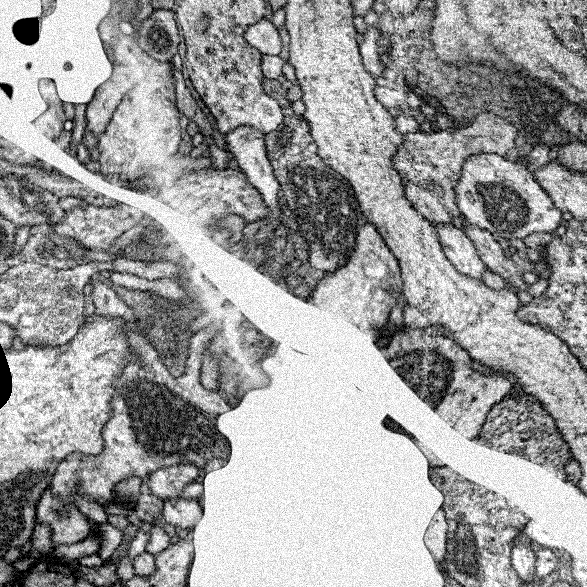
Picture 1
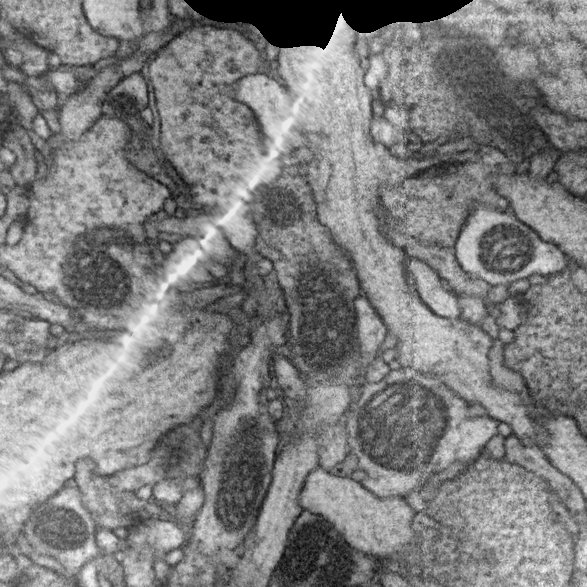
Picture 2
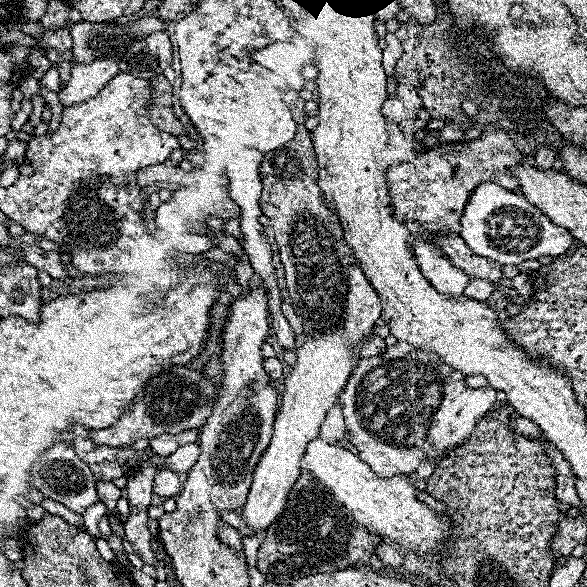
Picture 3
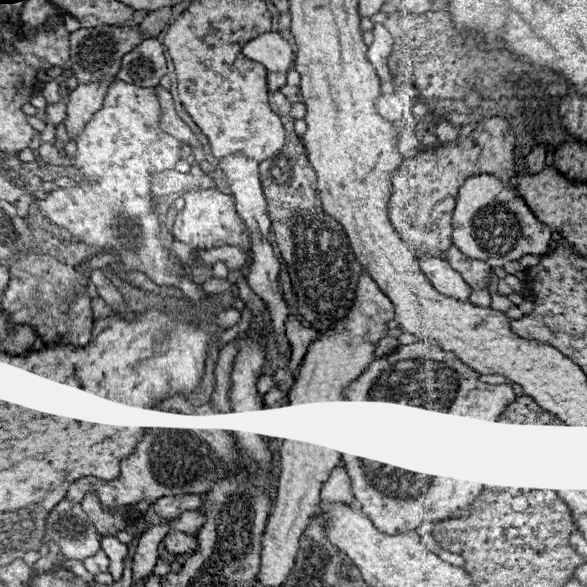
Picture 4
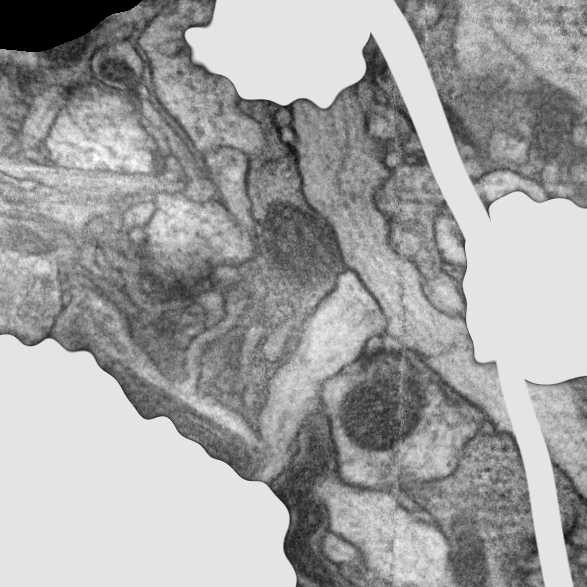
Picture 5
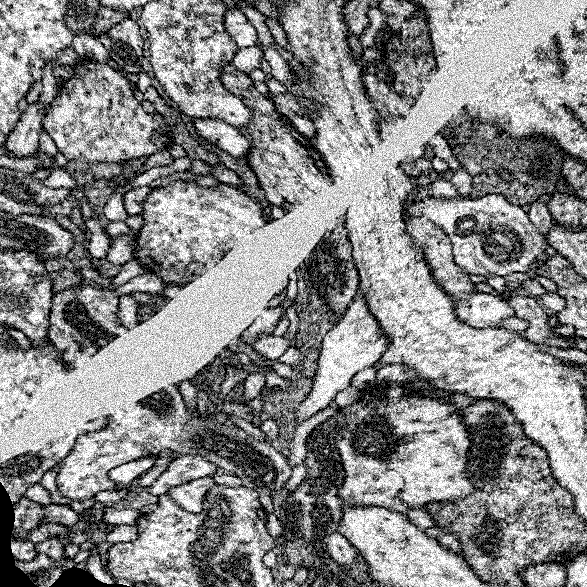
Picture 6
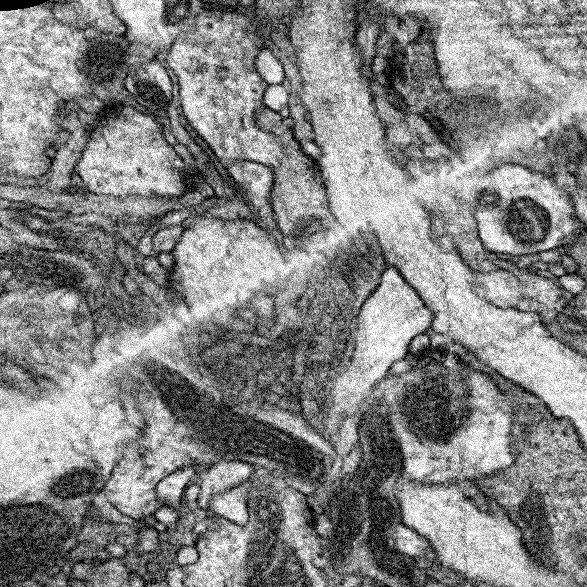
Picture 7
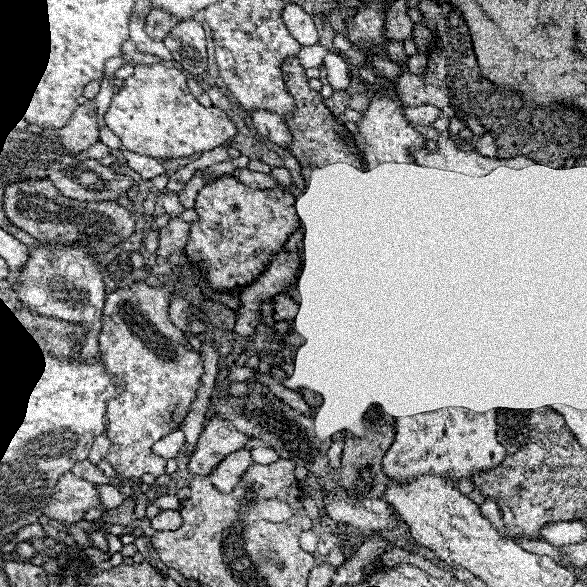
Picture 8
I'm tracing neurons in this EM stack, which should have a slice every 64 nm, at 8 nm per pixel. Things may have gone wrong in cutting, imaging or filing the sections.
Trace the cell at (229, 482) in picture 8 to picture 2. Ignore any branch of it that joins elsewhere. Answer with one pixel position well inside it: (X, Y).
(164, 537)

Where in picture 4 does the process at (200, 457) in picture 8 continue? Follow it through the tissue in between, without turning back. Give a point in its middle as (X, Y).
(169, 507)

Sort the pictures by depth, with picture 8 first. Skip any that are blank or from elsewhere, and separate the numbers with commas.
8, 6, 7, 5, 1, 4, 3, 2

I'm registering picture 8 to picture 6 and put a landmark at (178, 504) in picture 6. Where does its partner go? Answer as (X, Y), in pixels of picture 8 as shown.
(212, 485)

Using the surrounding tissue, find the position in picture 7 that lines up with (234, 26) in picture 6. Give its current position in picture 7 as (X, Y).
(263, 64)

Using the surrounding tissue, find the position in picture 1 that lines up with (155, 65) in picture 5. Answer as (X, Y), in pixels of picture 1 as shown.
(189, 41)

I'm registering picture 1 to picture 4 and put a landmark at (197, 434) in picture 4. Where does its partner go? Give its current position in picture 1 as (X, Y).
(179, 395)

